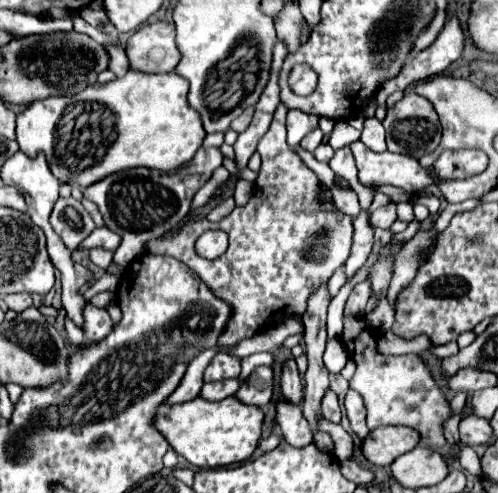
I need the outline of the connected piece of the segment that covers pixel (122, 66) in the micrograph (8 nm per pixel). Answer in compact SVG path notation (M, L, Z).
M112 46L110 48L110 70L116 74L116 78L124 76L128 70L130 70L130 64L128 64L128 58L126 58L126 52L122 48L116 48Z

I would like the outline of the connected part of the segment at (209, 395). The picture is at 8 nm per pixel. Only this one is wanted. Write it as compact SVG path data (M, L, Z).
M232 378L232 380L218 380L218 382L208 382L202 386L200 396L204 396L206 400L224 400L228 396L234 396L236 390L240 388L242 380L240 378Z

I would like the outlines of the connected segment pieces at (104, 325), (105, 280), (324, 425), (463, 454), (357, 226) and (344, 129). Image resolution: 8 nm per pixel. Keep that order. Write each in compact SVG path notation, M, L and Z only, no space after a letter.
M86 304L84 308L84 338L86 342L98 342L108 336L112 330L112 320L104 308L96 308L92 304Z
M104 272L104 274L84 292L86 302L90 302L90 298L92 298L94 294L102 292L102 290L112 290L112 292L116 292L116 290L118 290L118 282L120 282L118 276L112 276L112 274L106 274L106 272Z
M320 416L318 428L320 428L322 432L328 432L328 434L332 436L332 440L334 440L334 456L336 456L340 462L354 458L354 440L352 440L352 436L342 428L342 424L332 424L332 422L328 422L328 420L324 420L324 418Z
M460 442L460 466L462 466L464 470L472 472L474 476L480 476L480 474L482 474L478 454L476 454L470 446L466 446L466 444L462 444L462 442Z
M362 212L354 220L354 236L352 236L352 252L346 260L346 274L352 278L358 268L364 266L374 244L374 230L368 226L368 214Z
M334 124L334 130L330 134L330 146L334 150L342 146L350 146L356 140L360 140L360 132L356 128L352 128L350 124Z

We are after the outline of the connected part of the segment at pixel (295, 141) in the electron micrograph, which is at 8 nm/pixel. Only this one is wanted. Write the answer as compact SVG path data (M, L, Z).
M290 110L288 112L288 120L286 120L286 128L288 128L288 142L294 146L300 144L300 140L314 132L318 128L318 118L306 112L298 112L298 110Z

